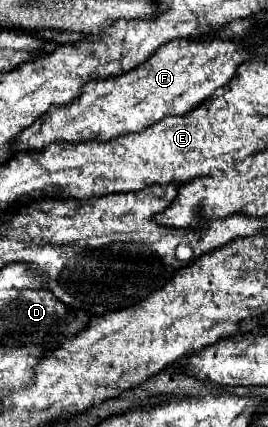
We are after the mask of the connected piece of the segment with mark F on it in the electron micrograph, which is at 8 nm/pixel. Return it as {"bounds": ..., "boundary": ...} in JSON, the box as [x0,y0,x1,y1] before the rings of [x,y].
{"bounds":[17,38,249,150],"boundary":[[[177,38],[163,44],[149,60],[119,76],[97,78],[83,86],[81,98],[65,106],[51,106],[33,126],[23,130],[17,150],[41,150],[51,142],[111,140],[119,134],[141,132],[165,116],[183,116],[207,100],[217,88],[225,86],[249,52],[235,40],[189,40]]]}

